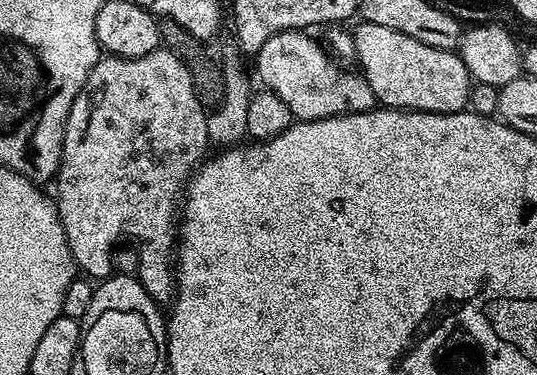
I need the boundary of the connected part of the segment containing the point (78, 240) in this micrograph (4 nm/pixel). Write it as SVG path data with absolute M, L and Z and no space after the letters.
M158 48L147 52L147 56L138 58L115 58L112 56L102 57L91 68L79 96L71 104L71 112L67 116L65 135L63 136L63 152L61 153L61 166L57 169L55 185L57 185L57 198L55 205L57 214L61 217L63 232L67 236L67 244L71 248L71 256L78 269L85 270L90 279L104 280L114 273L113 249L120 242L134 242L137 245L137 271L135 277L143 289L152 296L158 304L168 303L175 294L175 239L179 234L179 203L186 193L187 187L195 173L206 157L205 149L210 149L211 143L207 132L207 110L201 105L201 101L195 96L195 88L191 80L191 72L183 64L183 60L171 50Z

